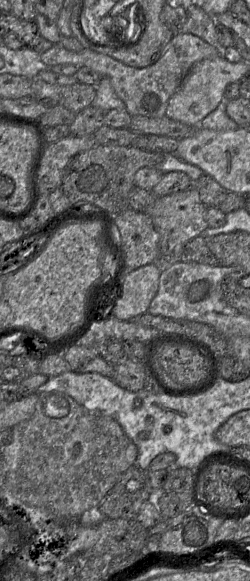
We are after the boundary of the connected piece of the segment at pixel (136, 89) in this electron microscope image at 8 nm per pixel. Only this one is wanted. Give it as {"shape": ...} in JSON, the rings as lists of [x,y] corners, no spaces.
{"shape":[[[181,33],[172,37],[162,56],[154,64],[143,68],[128,66],[90,48],[84,48],[80,52],[69,51],[59,43],[41,52],[40,58],[47,67],[62,64],[88,67],[101,77],[107,77],[110,80],[116,95],[124,102],[125,109],[131,116],[160,118],[166,115],[169,99],[180,87],[193,65],[203,59],[220,55],[220,51],[219,47],[209,44],[194,34]]]}

